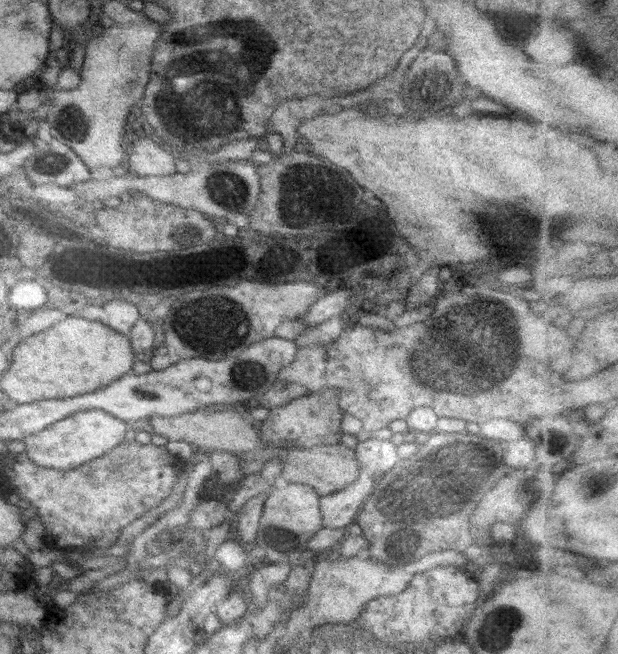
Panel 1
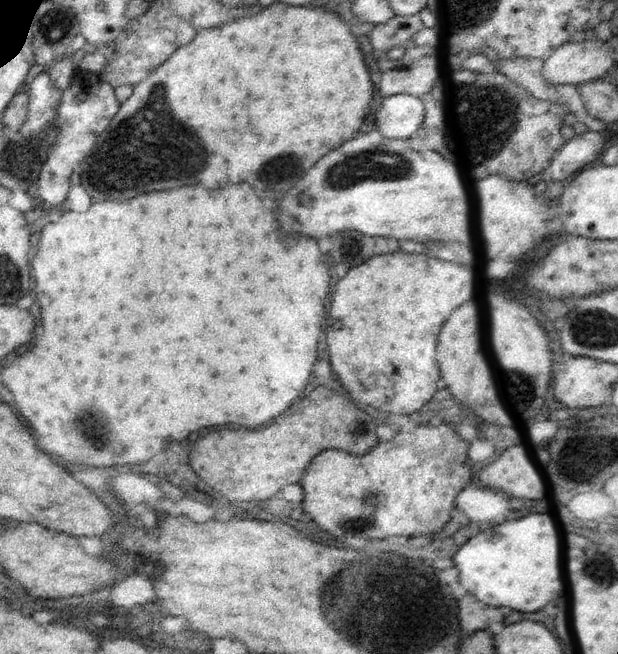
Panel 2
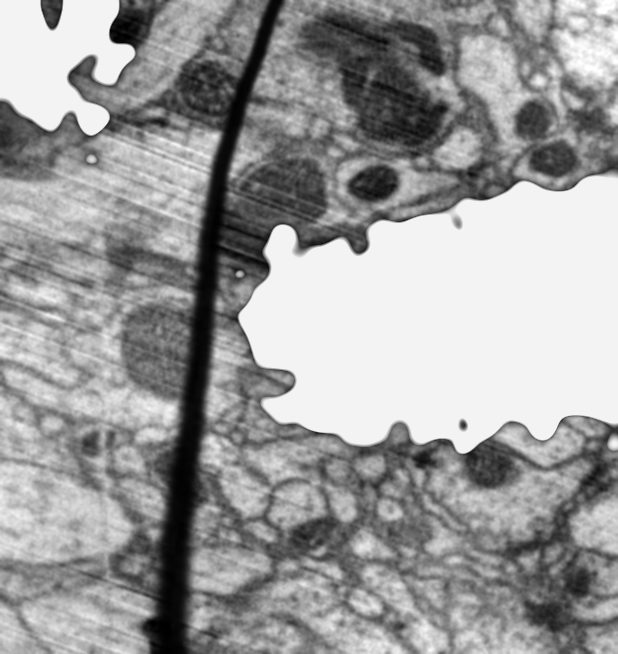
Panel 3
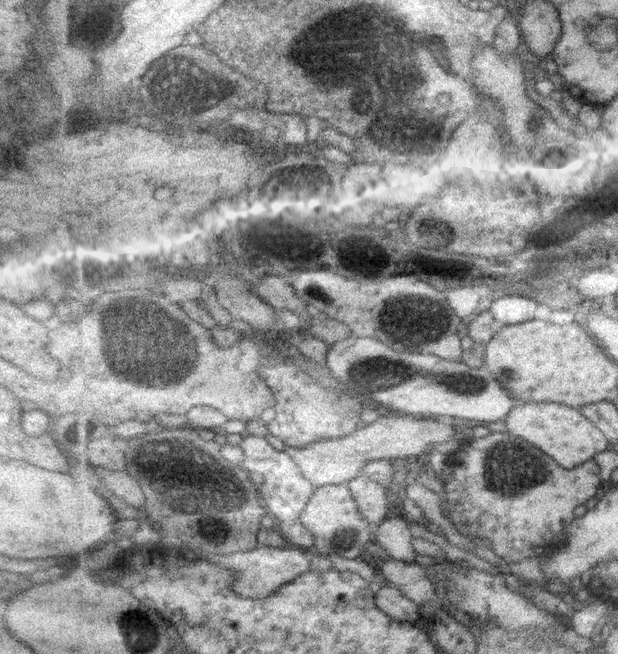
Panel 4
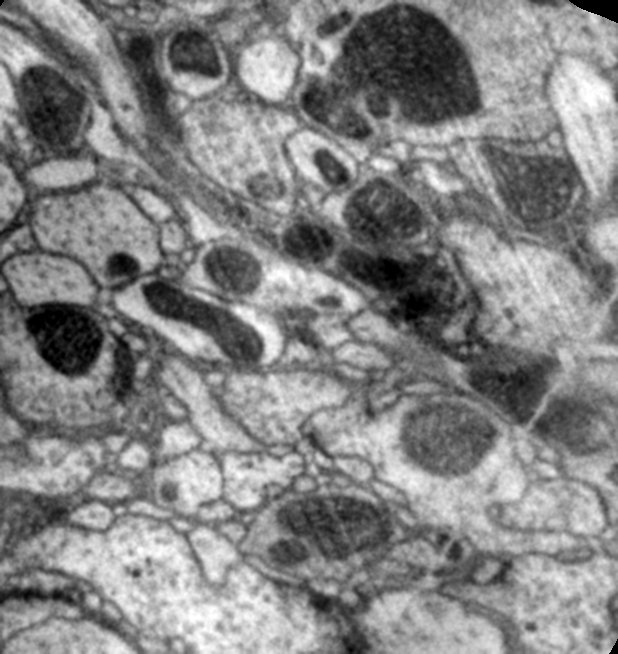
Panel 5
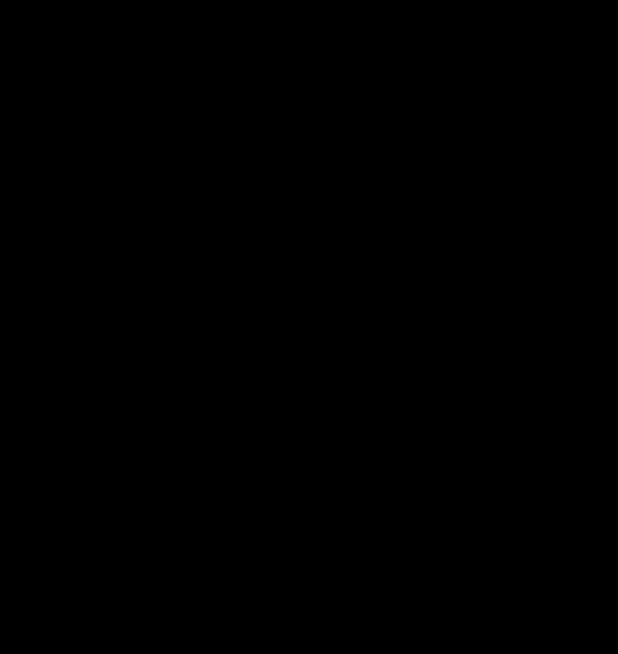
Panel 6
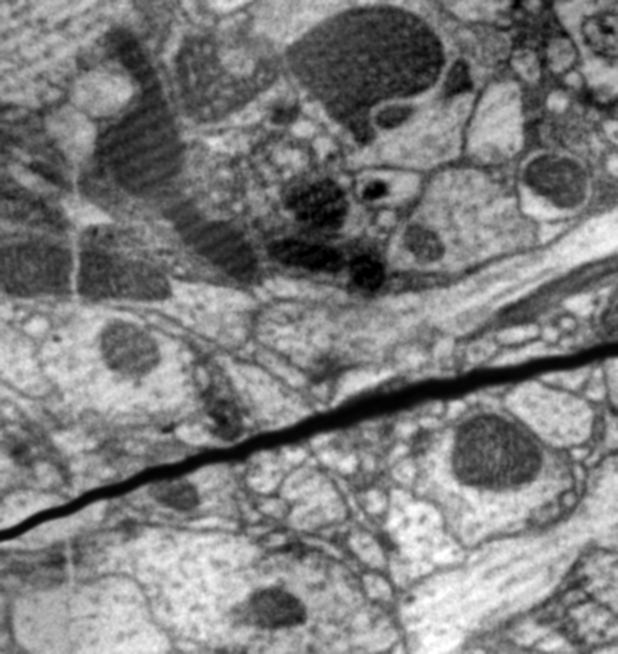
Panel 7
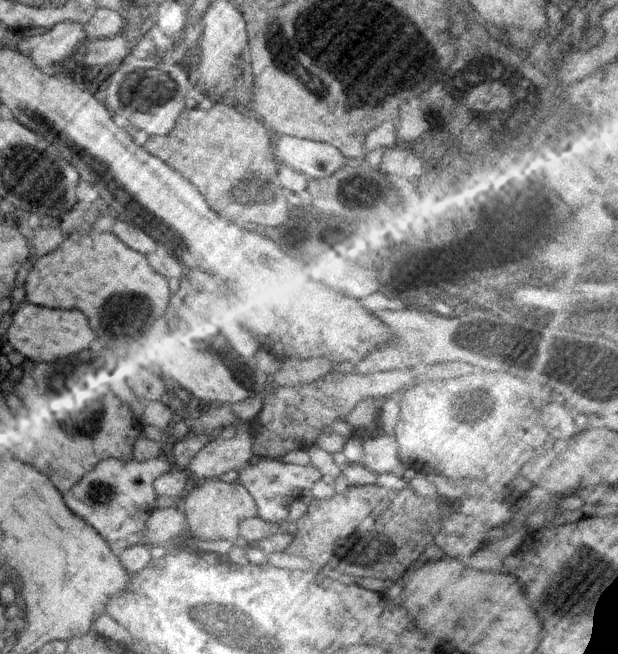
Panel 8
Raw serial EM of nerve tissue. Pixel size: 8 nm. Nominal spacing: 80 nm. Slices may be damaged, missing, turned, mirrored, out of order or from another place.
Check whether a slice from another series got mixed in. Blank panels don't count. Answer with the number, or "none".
2

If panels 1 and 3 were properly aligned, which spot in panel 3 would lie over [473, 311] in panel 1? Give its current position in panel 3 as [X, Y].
[174, 317]

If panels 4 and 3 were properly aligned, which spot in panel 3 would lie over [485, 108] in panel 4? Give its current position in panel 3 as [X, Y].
[479, 103]

